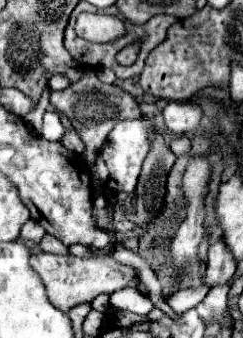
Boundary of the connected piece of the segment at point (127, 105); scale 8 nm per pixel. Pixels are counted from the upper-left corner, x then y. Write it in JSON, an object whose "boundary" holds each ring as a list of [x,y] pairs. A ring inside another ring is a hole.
{"boundary":[[[82,76],[76,84],[70,84],[66,90],[62,92],[50,92],[50,104],[60,112],[66,114],[76,130],[76,134],[80,136],[80,140],[84,142],[84,154],[82,158],[86,160],[86,164],[92,164],[98,158],[98,152],[106,140],[106,134],[120,122],[126,118],[140,118],[140,108],[138,102],[134,100],[132,94],[122,92],[120,88],[112,86],[112,84],[104,84],[100,82],[96,76]]]}

